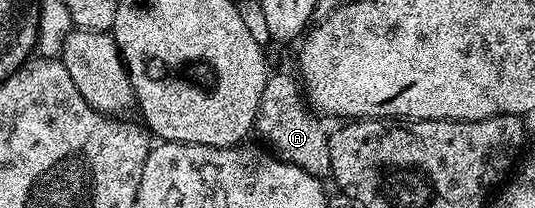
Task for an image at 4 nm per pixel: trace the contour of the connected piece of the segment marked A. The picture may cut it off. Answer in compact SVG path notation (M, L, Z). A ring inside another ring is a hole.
M284 73L271 74L267 78L254 118L255 134L259 135L263 144L268 143L266 145L269 150L278 159L322 179L330 172L331 153L329 134L320 122L322 121L308 110L295 78L293 80Z

